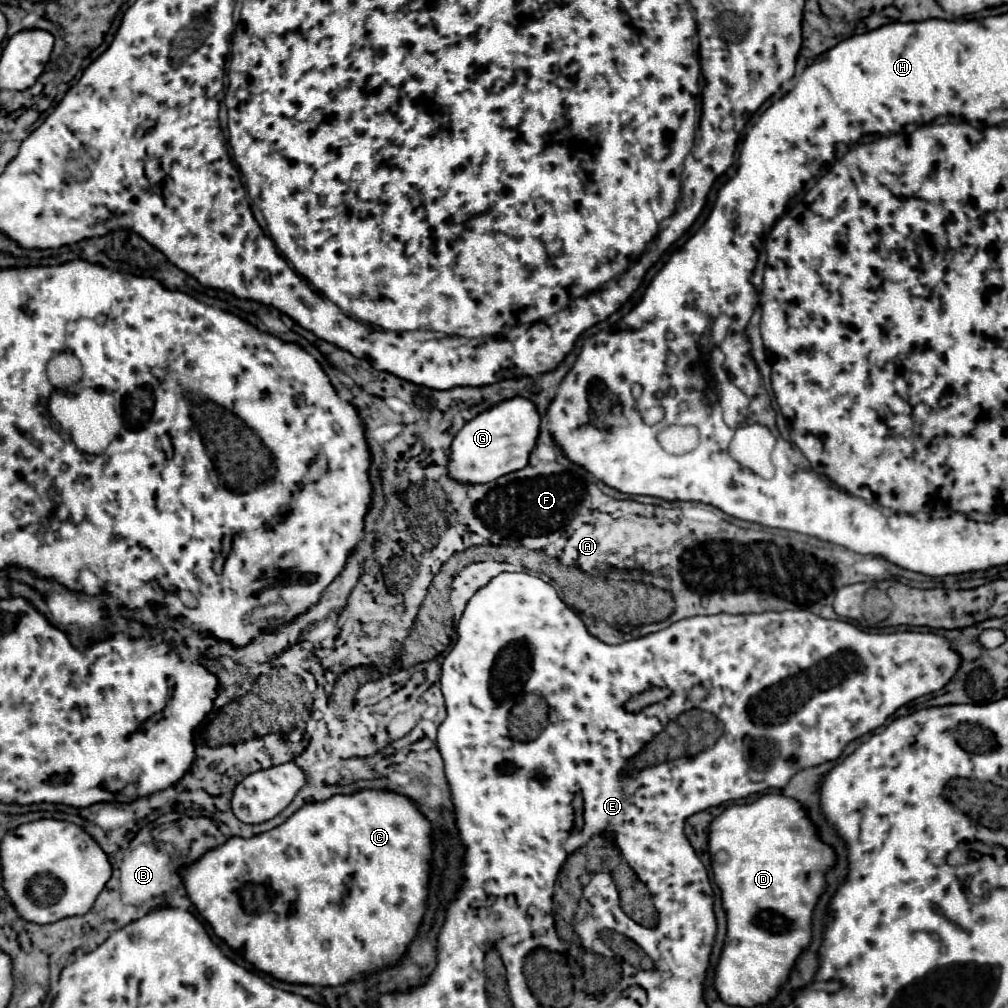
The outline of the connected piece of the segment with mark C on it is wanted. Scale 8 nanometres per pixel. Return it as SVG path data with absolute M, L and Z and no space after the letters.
M361 790L349 796L333 796L325 802L315 802L303 806L285 820L281 826L257 834L249 840L245 838L229 838L225 844L207 850L197 862L179 868L179 876L185 884L189 900L195 904L199 914L211 924L213 932L225 940L231 948L239 950L243 958L253 964L259 972L271 974L277 980L291 984L315 984L315 986L339 986L349 980L361 978L361 974L373 972L377 968L393 964L399 956L405 954L409 942L415 938L417 928L421 924L427 900L427 884L429 884L429 860L431 860L431 824L417 810L417 806L395 792L377 792L377 790Z

